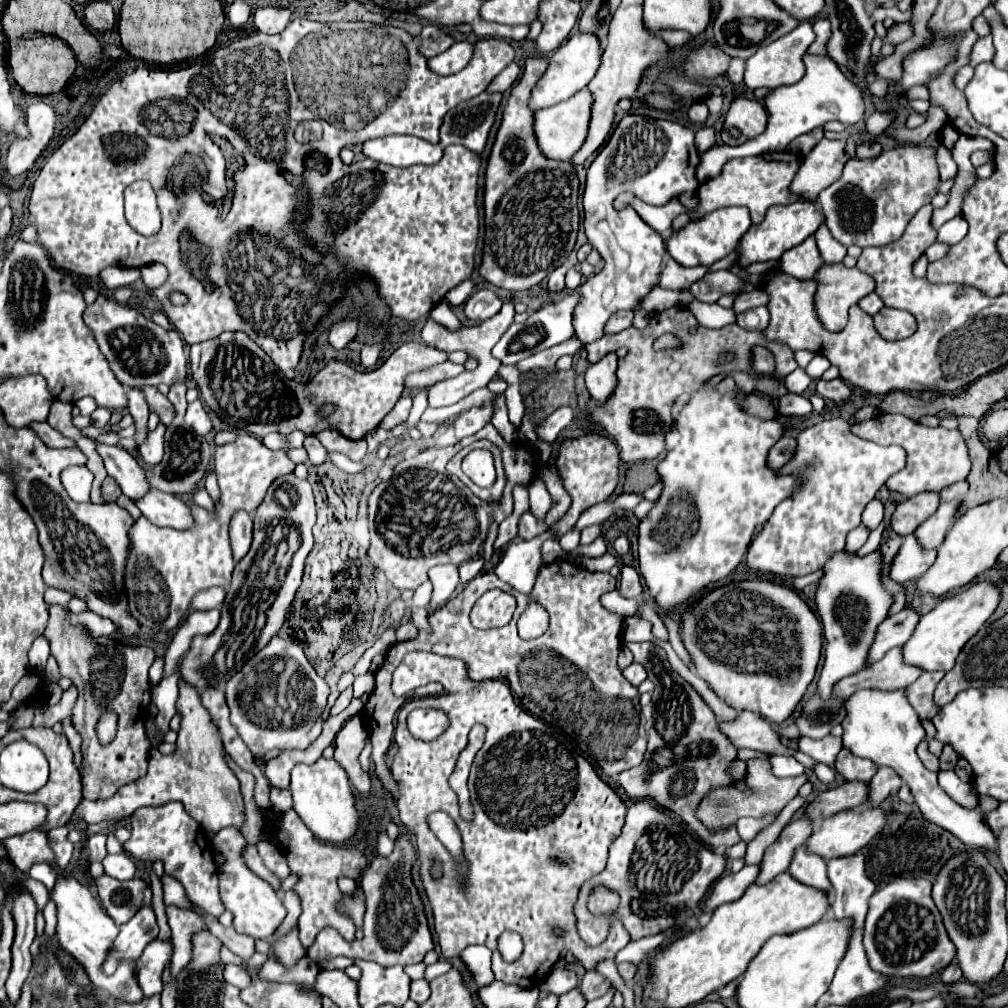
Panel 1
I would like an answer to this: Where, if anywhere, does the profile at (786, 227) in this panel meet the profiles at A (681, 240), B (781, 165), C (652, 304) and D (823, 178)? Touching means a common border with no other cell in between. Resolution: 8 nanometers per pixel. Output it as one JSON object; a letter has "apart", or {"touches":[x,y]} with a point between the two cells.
{"A":{"touches":[742,237]},"B":{"touches":[773,206]},"C":"apart","D":{"touches":[809,199]}}

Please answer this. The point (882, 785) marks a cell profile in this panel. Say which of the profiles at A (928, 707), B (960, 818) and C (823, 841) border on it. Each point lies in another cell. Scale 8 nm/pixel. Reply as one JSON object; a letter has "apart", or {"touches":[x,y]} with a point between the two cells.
{"A":"apart","B":{"touches":[894,770]},"C":{"touches":[872,807]}}

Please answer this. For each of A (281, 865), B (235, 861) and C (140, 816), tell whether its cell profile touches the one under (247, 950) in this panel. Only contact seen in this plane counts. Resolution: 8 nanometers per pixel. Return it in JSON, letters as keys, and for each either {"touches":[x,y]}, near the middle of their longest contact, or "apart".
{"A":"apart","B":{"touches":[242,933]},"C":{"touches":[211,916]}}

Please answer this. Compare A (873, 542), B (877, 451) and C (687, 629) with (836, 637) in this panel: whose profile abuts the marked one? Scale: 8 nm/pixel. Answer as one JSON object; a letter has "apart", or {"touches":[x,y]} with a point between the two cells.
{"A":{"touches":[865,554]},"B":{"touches":[832,557]},"C":{"touches":[819,621]}}

